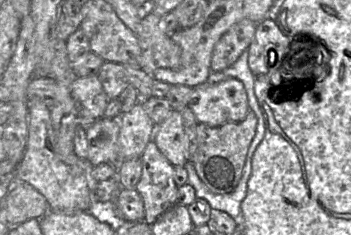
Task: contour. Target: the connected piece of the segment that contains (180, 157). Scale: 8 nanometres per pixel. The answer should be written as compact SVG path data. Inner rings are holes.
M172 110L167 119L156 127L153 141L174 167L185 166L188 161L187 137L180 112Z

